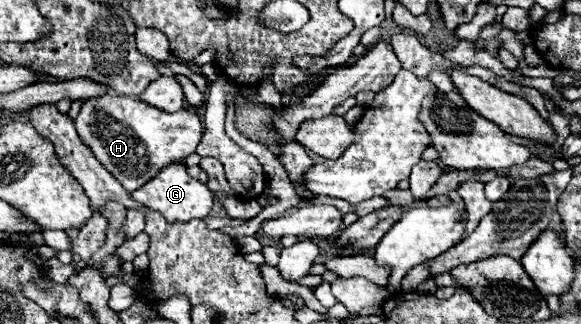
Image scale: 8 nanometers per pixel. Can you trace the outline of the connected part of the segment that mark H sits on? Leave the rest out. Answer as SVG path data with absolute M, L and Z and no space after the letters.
M114 93L100 99L88 99L74 123L84 145L92 149L94 157L122 183L128 193L146 185L164 167L184 163L184 159L192 155L200 143L200 117L196 111L180 109L176 113L166 113L156 107L148 107L140 99Z

